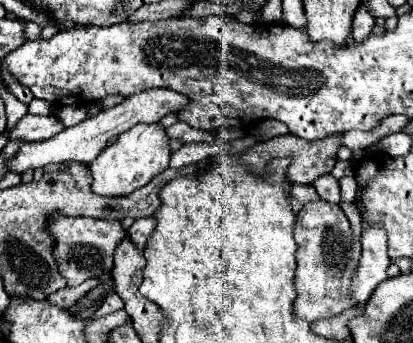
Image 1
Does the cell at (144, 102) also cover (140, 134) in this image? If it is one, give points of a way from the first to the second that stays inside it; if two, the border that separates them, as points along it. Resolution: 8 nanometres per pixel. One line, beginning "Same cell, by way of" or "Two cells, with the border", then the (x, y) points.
Two cells, with the border (116, 139), (118, 136), (121, 136), (124, 132), (128, 132), (128, 130), (136, 126), (136, 124), (153, 124), (159, 122)

